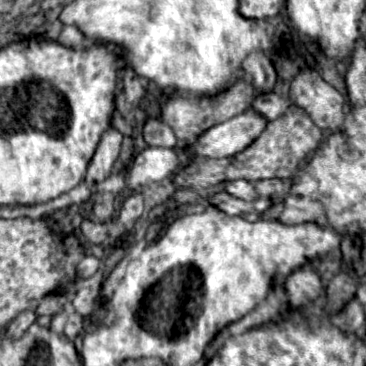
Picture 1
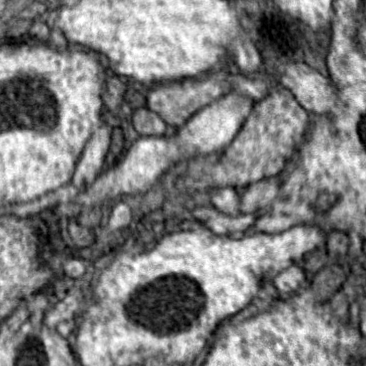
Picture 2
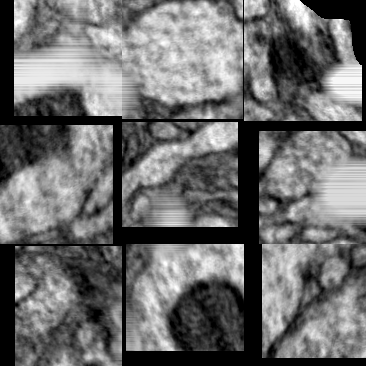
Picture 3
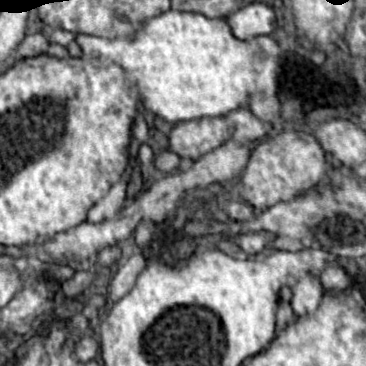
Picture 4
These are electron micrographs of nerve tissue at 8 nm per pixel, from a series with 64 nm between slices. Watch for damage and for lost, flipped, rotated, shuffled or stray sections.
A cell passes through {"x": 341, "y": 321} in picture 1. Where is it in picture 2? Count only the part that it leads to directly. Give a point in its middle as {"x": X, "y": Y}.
{"x": 344, "y": 298}

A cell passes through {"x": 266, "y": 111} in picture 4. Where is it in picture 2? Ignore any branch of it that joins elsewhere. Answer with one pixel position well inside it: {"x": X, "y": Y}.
{"x": 244, "y": 53}

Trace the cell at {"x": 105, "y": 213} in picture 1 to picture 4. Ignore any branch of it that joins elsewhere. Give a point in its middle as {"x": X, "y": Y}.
{"x": 111, "y": 254}

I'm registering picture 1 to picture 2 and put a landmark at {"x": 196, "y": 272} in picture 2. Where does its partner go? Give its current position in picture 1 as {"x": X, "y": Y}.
{"x": 203, "y": 260}

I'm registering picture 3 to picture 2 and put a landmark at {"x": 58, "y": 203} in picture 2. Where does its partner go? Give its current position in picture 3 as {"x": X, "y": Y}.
{"x": 70, "y": 229}

